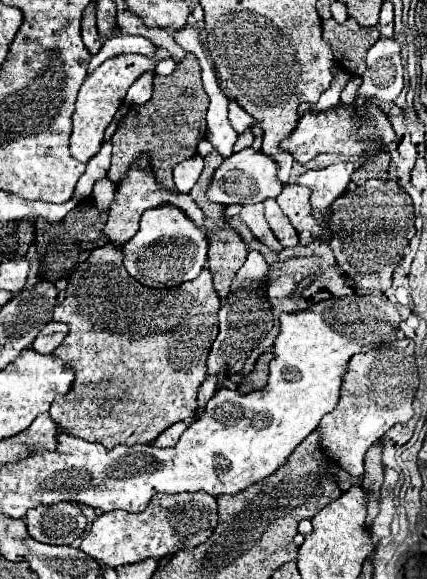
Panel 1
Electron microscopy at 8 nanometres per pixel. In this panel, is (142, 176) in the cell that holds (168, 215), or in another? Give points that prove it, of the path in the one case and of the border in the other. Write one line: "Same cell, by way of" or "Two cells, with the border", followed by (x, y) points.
Two cells, with the border (134, 235), (138, 232), (139, 222), (144, 211), (159, 207), (165, 203), (175, 205), (182, 211), (185, 211), (185, 214), (200, 227)

